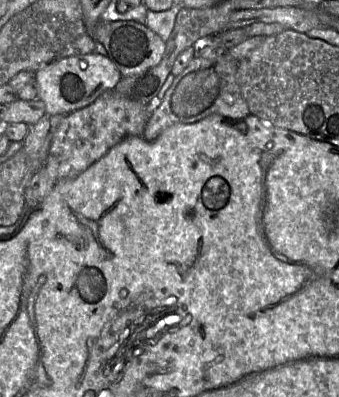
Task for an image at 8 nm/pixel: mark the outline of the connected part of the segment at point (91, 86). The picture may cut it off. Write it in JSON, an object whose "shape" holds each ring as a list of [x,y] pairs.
{"shape":[[[95,52],[64,57],[51,62],[35,73],[38,98],[45,104],[47,115],[67,115],[93,103],[104,92],[112,90],[122,78],[115,64]]]}

